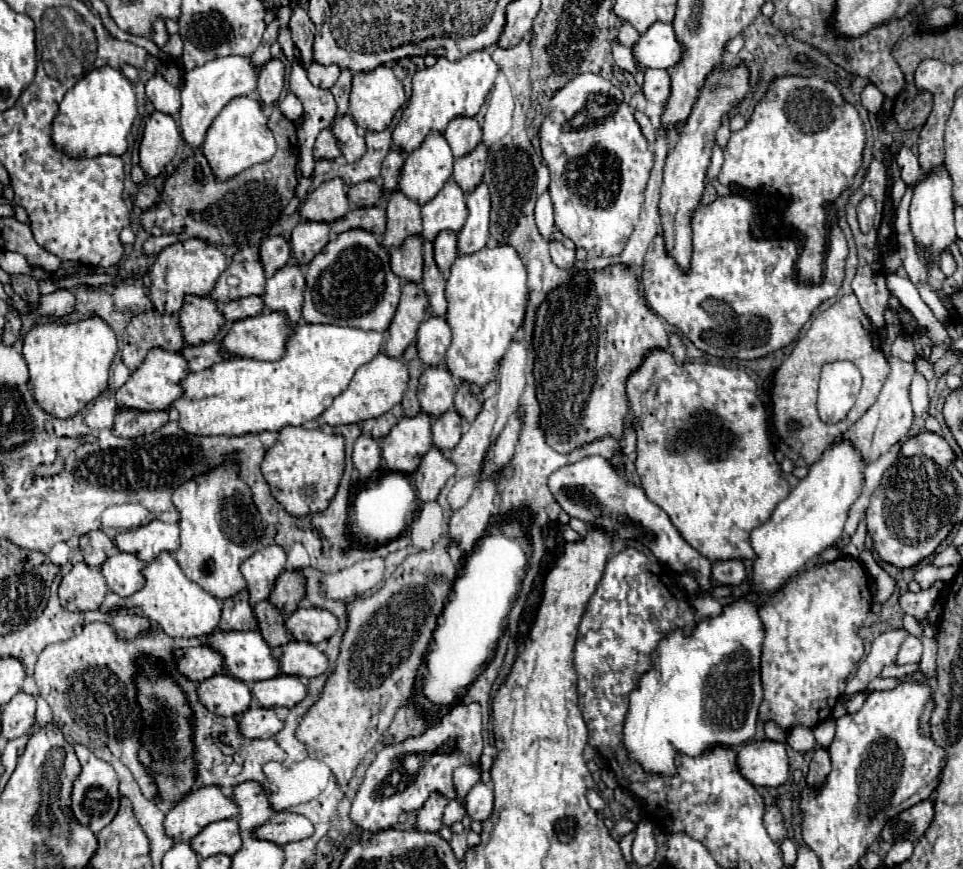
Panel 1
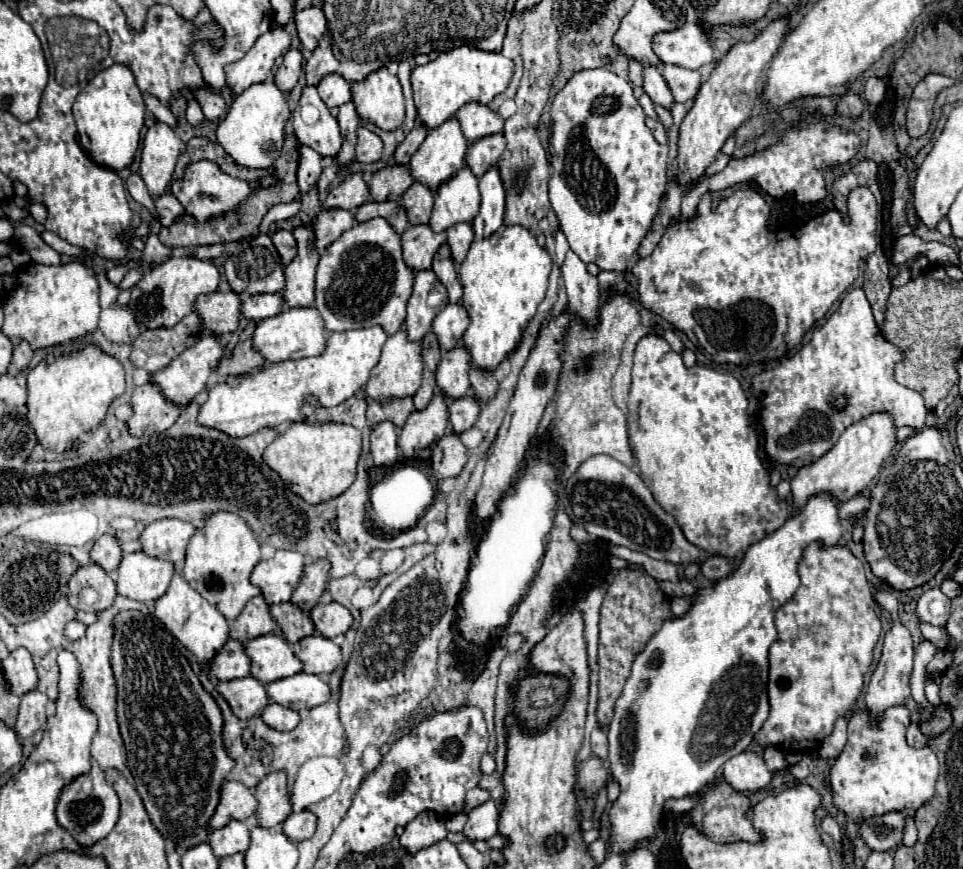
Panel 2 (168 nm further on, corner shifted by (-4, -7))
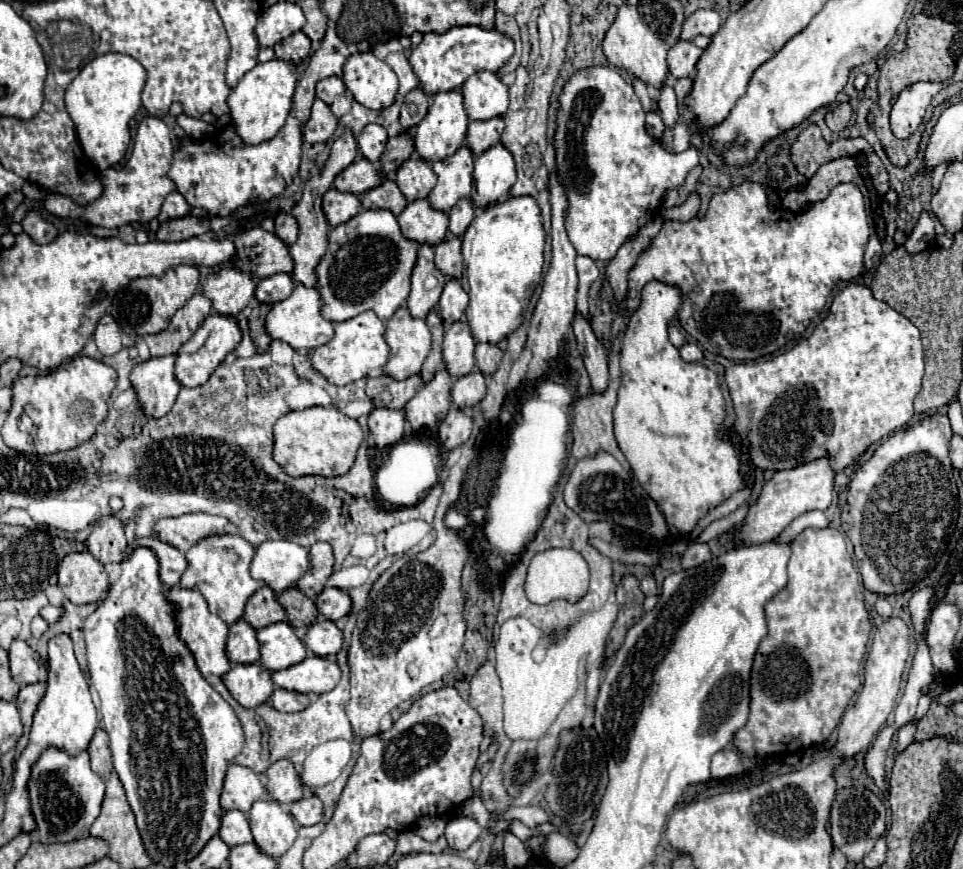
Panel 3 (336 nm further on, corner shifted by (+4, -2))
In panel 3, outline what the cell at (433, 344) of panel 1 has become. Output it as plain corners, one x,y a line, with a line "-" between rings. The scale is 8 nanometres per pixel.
449,279
449,281
445,283
443,295
441,295
439,305
437,305
437,313
439,313
439,317
443,319
445,327
461,321
463,315
465,315
467,305
469,305
469,297
467,297
467,293
463,291
459,279

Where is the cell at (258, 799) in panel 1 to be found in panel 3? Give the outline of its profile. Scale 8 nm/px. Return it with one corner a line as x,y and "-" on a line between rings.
279,759
265,771
265,789
281,805
291,805
303,797
303,785
289,759

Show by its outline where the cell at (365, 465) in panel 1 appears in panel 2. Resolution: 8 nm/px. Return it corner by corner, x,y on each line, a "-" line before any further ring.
381,422
373,428
371,456
375,460
375,466
393,466
399,460
397,436
399,430
393,422

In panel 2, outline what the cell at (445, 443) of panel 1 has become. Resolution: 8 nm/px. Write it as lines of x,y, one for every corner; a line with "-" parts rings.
463,396
457,400
451,400
449,404
449,430
455,434
465,432
471,428
479,418
481,402
475,396

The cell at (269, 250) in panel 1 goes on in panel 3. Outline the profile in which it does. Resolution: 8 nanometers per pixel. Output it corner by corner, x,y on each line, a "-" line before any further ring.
277,215
275,217
275,235
285,243
285,245
291,245
297,241
297,221
291,217
291,215

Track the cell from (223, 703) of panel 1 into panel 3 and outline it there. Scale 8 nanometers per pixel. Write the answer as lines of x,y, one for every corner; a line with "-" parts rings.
259,663
233,665
229,673
223,675
223,683
233,695
233,699
237,699
239,705
247,709
265,703
273,693
271,673
265,671

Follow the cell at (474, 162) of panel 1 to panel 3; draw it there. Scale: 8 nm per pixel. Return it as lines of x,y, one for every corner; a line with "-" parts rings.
501,117
489,119
489,121
469,123
465,145
471,149
473,155
481,155
483,151
487,151
489,147
493,147
493,145
499,143
503,127
505,127
505,123
503,123

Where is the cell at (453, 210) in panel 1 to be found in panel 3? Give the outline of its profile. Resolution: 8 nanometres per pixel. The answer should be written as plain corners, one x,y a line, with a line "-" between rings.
463,145
455,155
445,161
433,163
437,183
429,193
429,203
437,211
451,211
459,199
471,195
473,189
473,157
471,151

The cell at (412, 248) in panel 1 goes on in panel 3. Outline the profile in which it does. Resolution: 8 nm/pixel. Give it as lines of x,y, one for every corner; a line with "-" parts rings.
417,199
397,217
405,239
419,245
437,245
447,233
449,219
441,211
433,211
427,199

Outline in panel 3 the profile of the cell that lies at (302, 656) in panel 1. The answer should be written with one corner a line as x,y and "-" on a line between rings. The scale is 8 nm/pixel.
317,619
309,625
307,633
303,635
303,645
317,657
331,657
337,655
343,643
343,633
335,627
333,621

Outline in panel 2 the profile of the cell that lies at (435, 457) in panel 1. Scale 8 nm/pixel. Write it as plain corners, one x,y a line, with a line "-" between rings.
447,432
433,448
431,470
439,480
459,476
467,462
467,448
461,444
459,434

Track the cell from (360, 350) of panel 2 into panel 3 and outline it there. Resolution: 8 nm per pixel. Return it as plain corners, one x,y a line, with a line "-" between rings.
365,311
349,321
335,323
333,339
327,345
321,345
309,353
311,365
331,385
337,385
337,387
345,387
363,377
378,377
383,374
383,365
389,355
389,347
383,339
383,333
385,333
385,325
373,311

